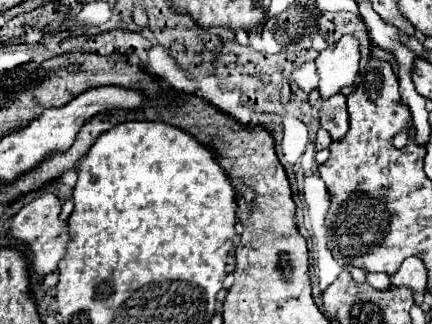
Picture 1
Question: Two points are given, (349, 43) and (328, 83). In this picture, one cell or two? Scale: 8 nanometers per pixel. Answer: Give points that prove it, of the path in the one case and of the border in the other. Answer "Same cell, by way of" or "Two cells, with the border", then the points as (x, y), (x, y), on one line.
Same cell, by way of (346, 63)

